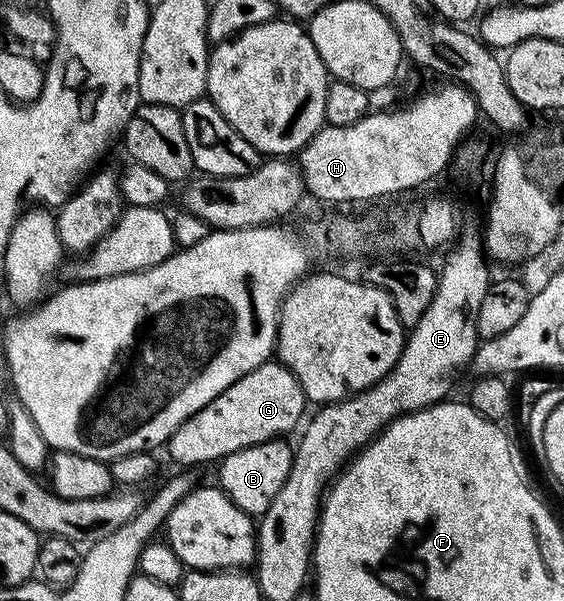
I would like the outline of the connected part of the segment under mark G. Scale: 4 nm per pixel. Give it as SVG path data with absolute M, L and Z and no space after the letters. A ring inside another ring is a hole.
M270 361L251 369L251 373L239 377L235 385L227 385L227 389L223 389L223 393L219 393L215 401L203 405L199 413L187 417L187 421L183 421L183 425L179 425L179 429L175 429L175 433L169 438L167 452L169 451L170 457L181 466L178 467L181 469L201 467L204 463L217 465L231 453L239 453L239 449L247 449L251 445L280 439L288 436L288 431L296 432L302 422L301 414L304 413L305 407L307 408L305 394L299 381L291 373L291 369L287 369L280 361Z

